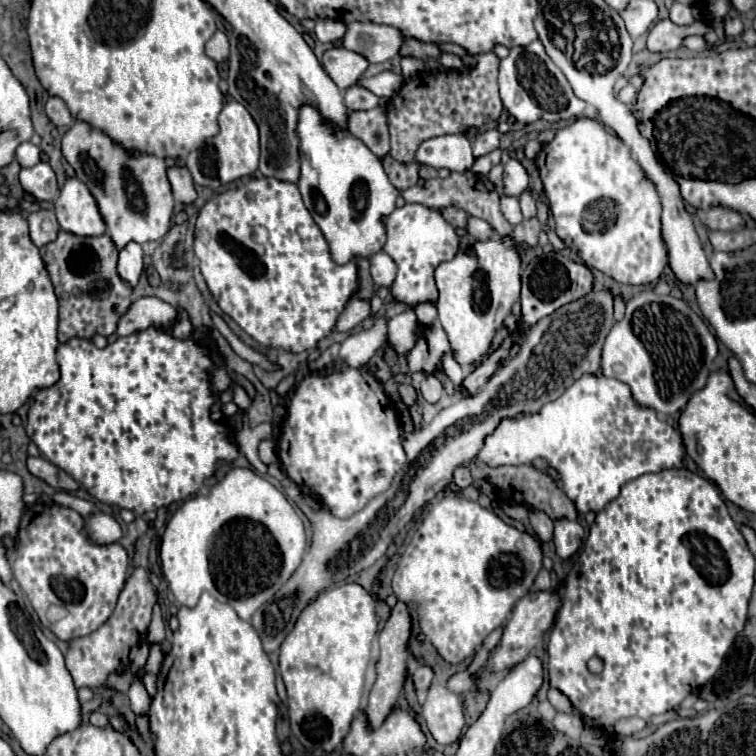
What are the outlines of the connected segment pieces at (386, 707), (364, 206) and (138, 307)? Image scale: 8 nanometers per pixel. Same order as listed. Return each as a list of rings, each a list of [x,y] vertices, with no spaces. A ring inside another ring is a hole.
[[[399,601],[391,611],[391,619],[385,623],[383,631],[379,633],[381,657],[377,661],[377,681],[375,681],[375,685],[369,693],[369,703],[367,703],[367,709],[365,709],[371,727],[379,727],[385,721],[385,717],[393,709],[393,705],[397,701],[397,695],[403,687],[405,673],[407,673],[407,649],[405,649],[405,645],[407,645],[409,633],[411,633],[411,617],[409,617],[407,605]]]
[[[313,105],[299,107],[297,137],[301,163],[297,187],[329,243],[333,261],[343,265],[353,257],[371,257],[381,251],[387,235],[383,217],[395,211],[395,201],[401,195],[385,175],[381,159],[347,129],[325,121]]]
[[[141,297],[131,303],[127,313],[119,319],[117,335],[131,335],[135,331],[147,329],[149,325],[155,325],[159,329],[169,331],[171,321],[177,317],[177,311],[173,305],[157,299],[157,297]]]

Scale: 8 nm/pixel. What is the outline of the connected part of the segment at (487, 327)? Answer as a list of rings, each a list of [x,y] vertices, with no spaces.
[[[511,235],[487,241],[475,239],[469,249],[457,251],[451,261],[437,267],[435,281],[439,289],[437,319],[449,335],[455,361],[461,367],[481,361],[493,341],[495,331],[511,313],[513,303],[519,301],[521,253],[517,249],[517,243]]]

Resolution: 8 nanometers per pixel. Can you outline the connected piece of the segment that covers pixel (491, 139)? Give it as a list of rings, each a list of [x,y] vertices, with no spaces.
[[[493,129],[493,131],[485,131],[485,133],[481,133],[477,139],[475,139],[475,143],[473,143],[473,157],[477,159],[477,157],[483,157],[483,155],[487,155],[489,151],[493,151],[493,149],[497,149],[499,147],[499,131],[497,129]]]

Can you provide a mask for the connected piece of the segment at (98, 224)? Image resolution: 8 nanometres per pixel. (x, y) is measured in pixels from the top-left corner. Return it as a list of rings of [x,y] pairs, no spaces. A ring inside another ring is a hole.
[[[77,177],[65,181],[61,195],[55,201],[55,215],[63,231],[81,237],[97,237],[105,233],[105,223],[99,215],[97,203]]]

